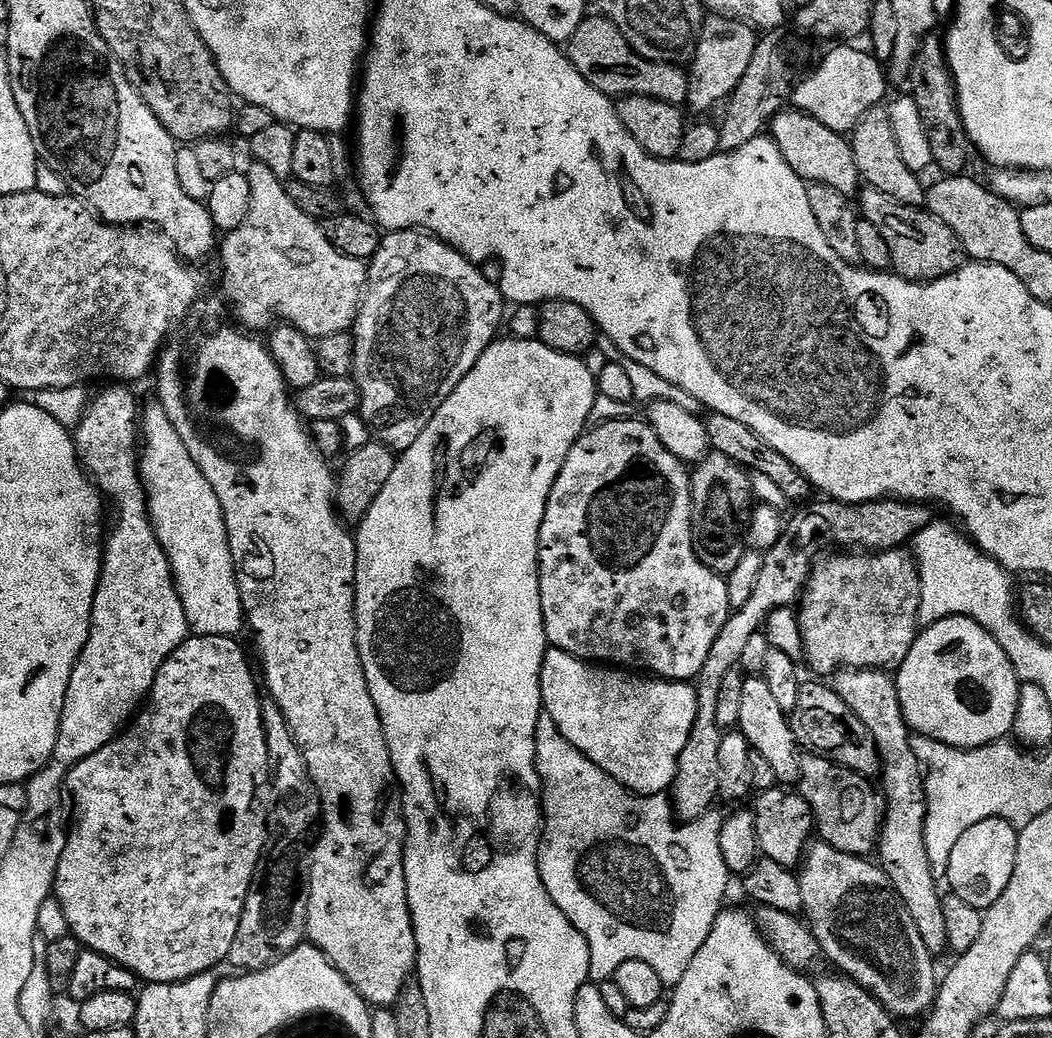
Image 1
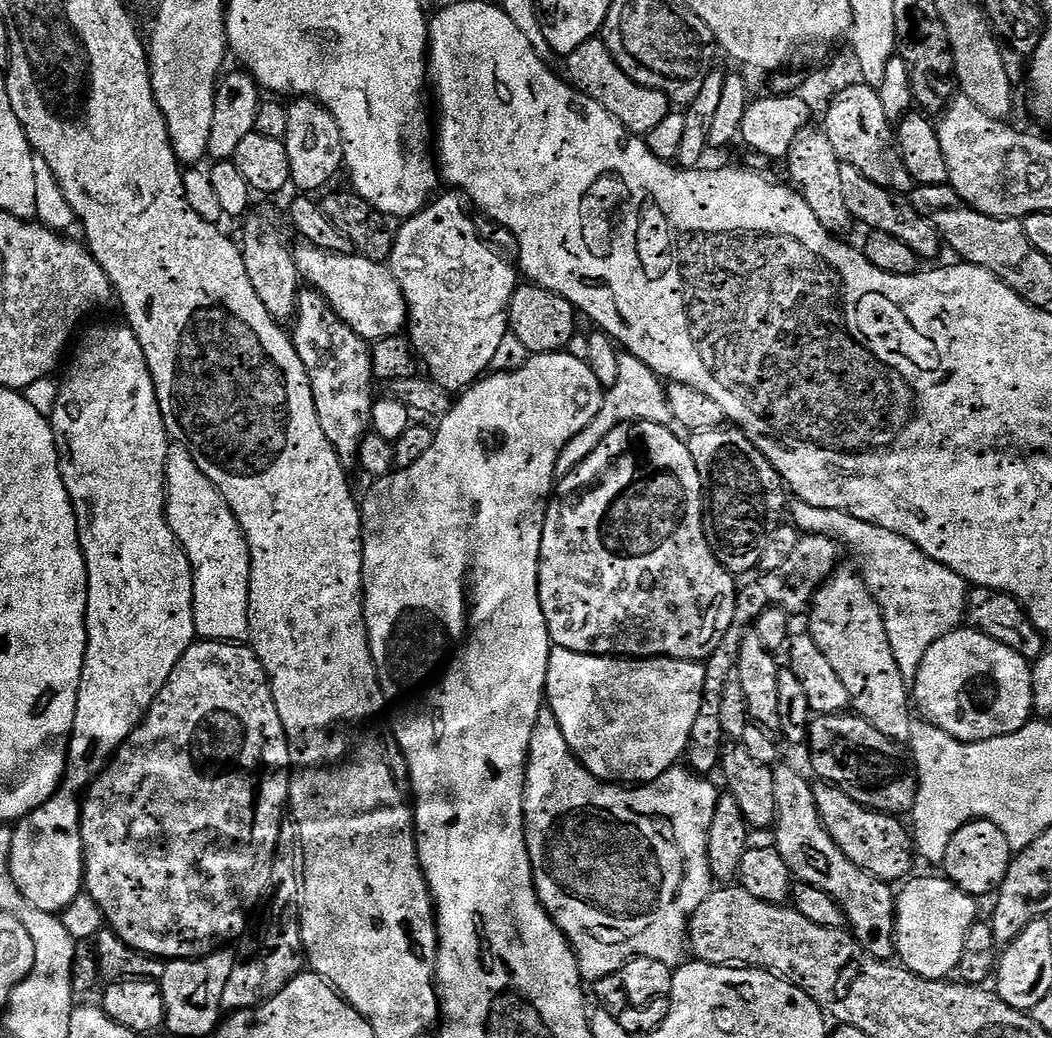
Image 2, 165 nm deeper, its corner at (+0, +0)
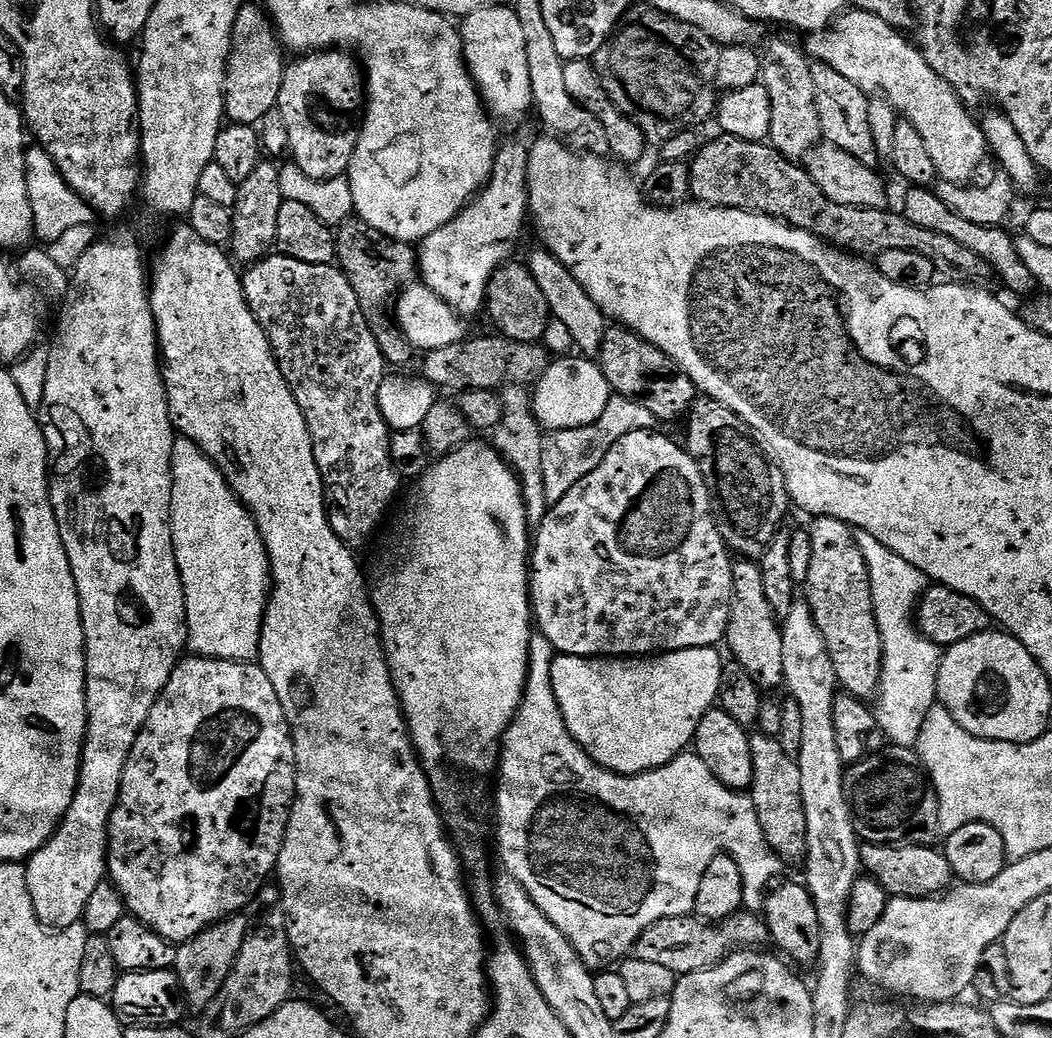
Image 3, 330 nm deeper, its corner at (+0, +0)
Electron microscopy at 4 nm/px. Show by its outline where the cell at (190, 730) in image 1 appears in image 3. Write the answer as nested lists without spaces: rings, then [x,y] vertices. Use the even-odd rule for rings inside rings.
[[[185,655],[170,674],[170,682],[166,682],[162,694],[158,694],[150,710],[150,718],[146,718],[138,738],[134,738],[134,750],[130,750],[130,758],[126,758],[120,797],[108,823],[107,875],[122,894],[124,907],[131,916],[150,926],[150,930],[162,934],[162,938],[170,943],[182,945],[202,934],[207,928],[214,927],[227,916],[243,913],[244,907],[259,897],[260,889],[269,883],[270,877],[276,871],[288,816],[292,813],[292,802],[295,799],[296,743],[292,737],[292,728],[288,725],[286,710],[282,702],[278,702],[278,693],[274,691],[270,678],[266,678],[266,670],[262,670],[256,662]]]

